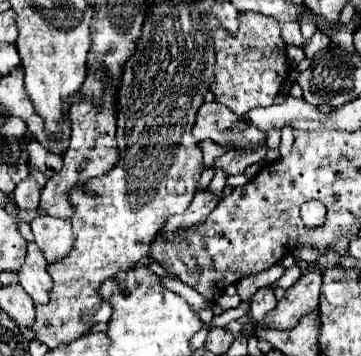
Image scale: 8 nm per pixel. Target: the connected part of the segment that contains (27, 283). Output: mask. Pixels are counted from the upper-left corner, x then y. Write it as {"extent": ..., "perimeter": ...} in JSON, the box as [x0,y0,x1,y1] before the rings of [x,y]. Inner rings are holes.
{"extent":[20,243,52,305],"perimeter":[[[28,243],[28,255],[26,263],[20,267],[20,285],[24,291],[32,297],[34,305],[46,305],[50,303],[50,289],[52,279],[46,271],[46,259],[40,253],[36,243]]]}

